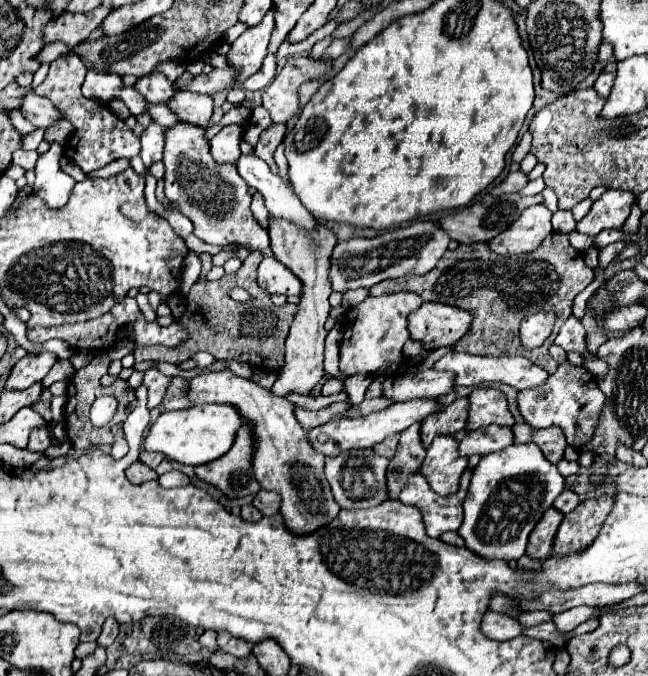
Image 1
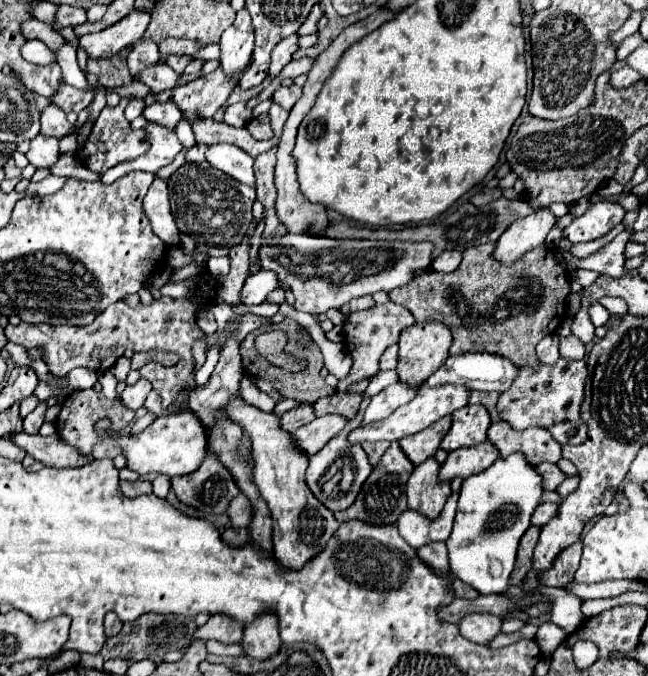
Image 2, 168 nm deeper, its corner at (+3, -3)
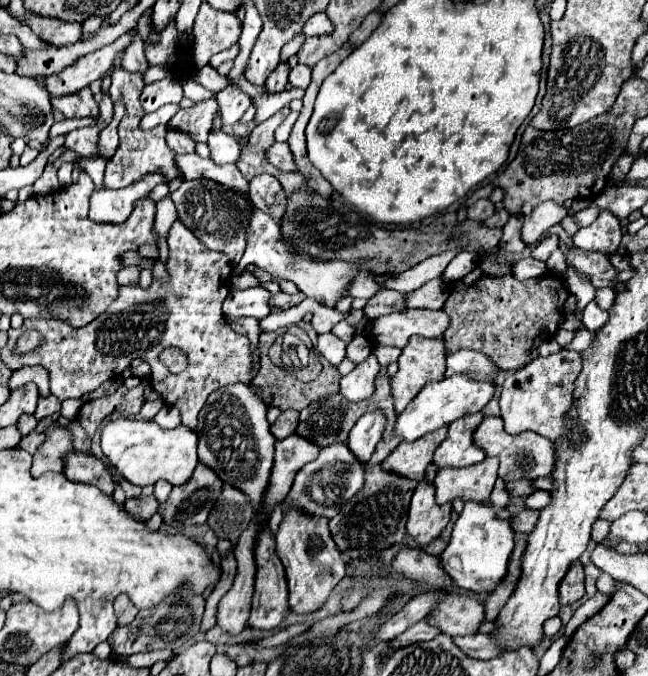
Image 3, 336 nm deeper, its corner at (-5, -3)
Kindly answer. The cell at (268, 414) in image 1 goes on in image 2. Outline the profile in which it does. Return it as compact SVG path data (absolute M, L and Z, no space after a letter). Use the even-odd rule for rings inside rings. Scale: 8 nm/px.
M232 397L224 405L224 417L238 423L248 439L250 439L250 455L248 463L252 463L252 481L256 483L260 497L268 503L274 529L272 543L274 555L280 559L284 567L300 569L306 561L318 555L332 533L338 529L338 521L328 507L324 507L312 491L308 491L308 483L304 483L304 471L308 469L308 453L296 447L292 435L280 427L280 415L266 413L242 397Z

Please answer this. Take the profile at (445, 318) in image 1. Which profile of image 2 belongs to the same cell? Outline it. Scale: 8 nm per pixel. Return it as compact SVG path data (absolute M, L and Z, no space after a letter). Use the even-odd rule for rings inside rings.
M414 323L400 333L398 375L408 385L420 385L444 365L452 333L442 323Z

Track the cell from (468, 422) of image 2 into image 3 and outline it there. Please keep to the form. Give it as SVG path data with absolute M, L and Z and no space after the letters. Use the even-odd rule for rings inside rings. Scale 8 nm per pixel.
M476 413L466 415L464 419L456 419L456 423L450 423L446 439L438 445L432 457L436 471L444 467L468 467L484 459L484 451L472 441L472 431L476 429L476 425L480 425L480 421L482 413Z

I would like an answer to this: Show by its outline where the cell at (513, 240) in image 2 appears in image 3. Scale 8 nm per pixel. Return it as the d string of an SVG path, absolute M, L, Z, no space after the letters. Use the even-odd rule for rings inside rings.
M544 201L540 205L534 207L534 211L530 215L524 217L524 227L522 227L522 241L526 245L534 245L544 231L548 231L550 227L558 225L564 217L568 215L566 207L560 203L552 203L552 201Z

